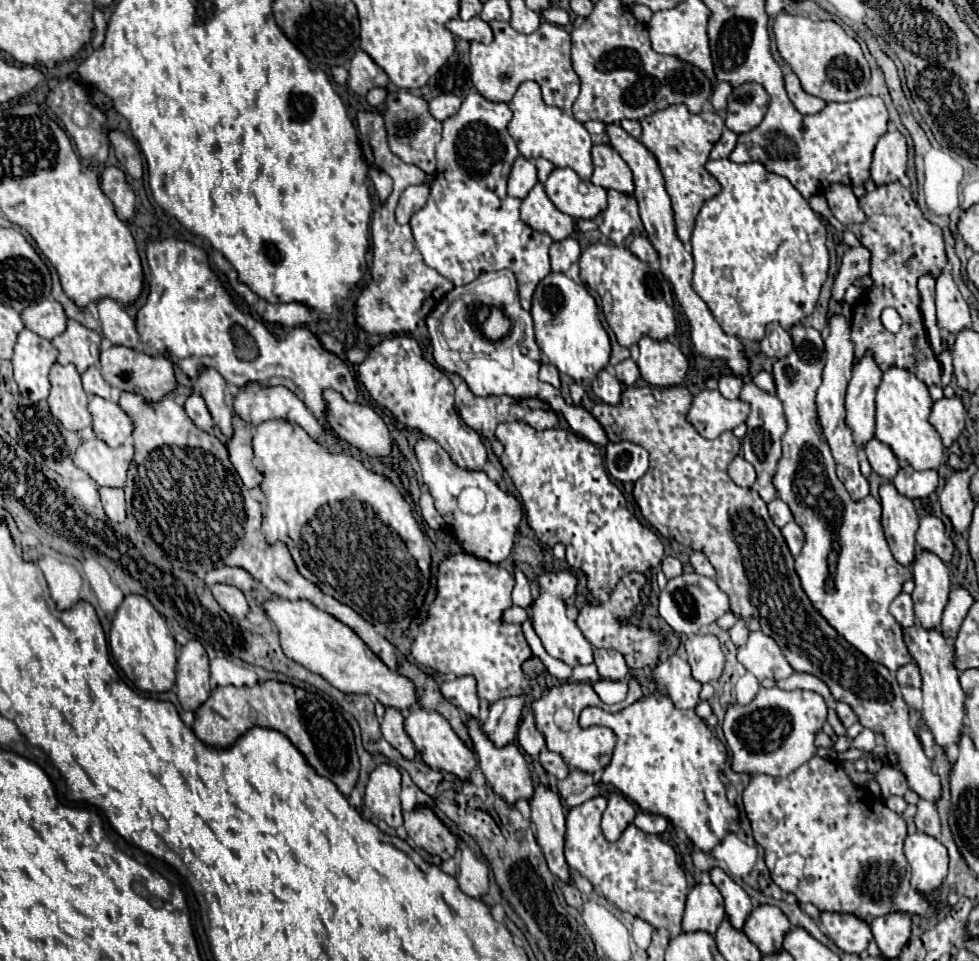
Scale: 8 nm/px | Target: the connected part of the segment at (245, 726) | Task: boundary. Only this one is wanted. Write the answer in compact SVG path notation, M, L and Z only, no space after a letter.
M274 680L256 684L252 688L224 686L212 690L208 702L204 702L204 706L200 706L200 710L196 712L194 734L206 746L230 748L252 726L282 732L300 750L300 754L316 770L316 774L334 782L344 796L350 796L352 788L358 782L360 762L354 748L354 734L334 702L326 702L326 698L318 694L310 694L302 688Z

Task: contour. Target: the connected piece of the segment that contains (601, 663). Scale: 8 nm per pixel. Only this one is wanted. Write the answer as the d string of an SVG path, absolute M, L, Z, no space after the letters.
M594 650L594 664L604 680L624 680L630 674L630 668L624 662L624 656L616 650Z

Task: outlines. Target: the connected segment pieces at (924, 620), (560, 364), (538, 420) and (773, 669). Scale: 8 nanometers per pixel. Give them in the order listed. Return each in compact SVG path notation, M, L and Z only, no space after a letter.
M916 554L912 566L916 588L912 592L916 620L924 630L938 630L950 594L950 572L936 554Z
M562 272L548 274L534 292L530 314L534 318L536 344L562 374L568 374L572 380L582 382L594 380L598 372L604 370L610 360L612 348L608 334L600 322L598 306L584 284L570 280Z
M464 382L456 388L456 408L458 408L460 416L464 418L464 422L472 430L476 430L478 434L486 436L492 442L492 450L494 450L496 456L502 454L502 444L494 436L494 430L496 430L496 426L500 422L526 422L528 426L532 426L536 430L548 430L548 428L558 426L556 414L550 410L548 404L544 404L540 400L514 400L514 398L508 398L508 396L484 396L484 398L476 398L468 390L468 386Z
M750 632L748 644L744 648L738 648L738 660L758 680L782 680L794 672L788 662L784 662L784 656L780 654L776 642L762 632Z

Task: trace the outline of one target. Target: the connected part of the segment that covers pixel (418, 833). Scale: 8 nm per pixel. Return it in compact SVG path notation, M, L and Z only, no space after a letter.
M416 808L414 812L404 812L404 828L414 840L416 848L426 850L432 856L448 860L456 852L458 838L436 818L430 808Z

